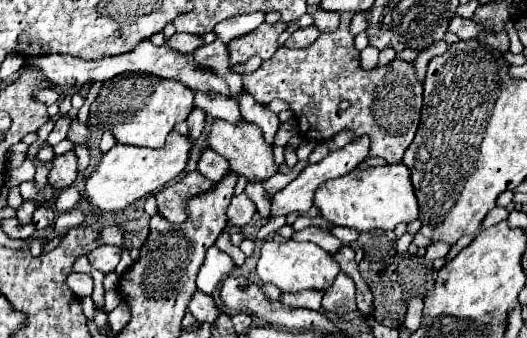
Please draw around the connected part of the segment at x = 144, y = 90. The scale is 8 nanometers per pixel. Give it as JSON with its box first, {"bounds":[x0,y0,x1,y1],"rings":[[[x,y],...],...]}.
{"bounds":[90,73,194,147],"rings":[[[124,73],[104,83],[98,99],[90,105],[90,125],[110,131],[118,143],[162,147],[166,135],[194,109],[194,93],[176,79],[160,79],[148,73]]]}

